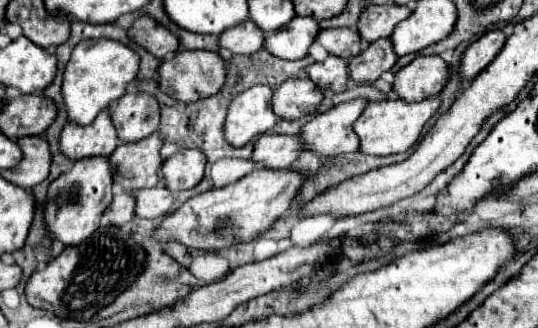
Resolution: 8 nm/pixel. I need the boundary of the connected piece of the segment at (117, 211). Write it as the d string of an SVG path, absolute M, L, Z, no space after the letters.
M115 193L113 203L105 209L105 219L111 225L125 225L135 217L135 199L131 193Z

